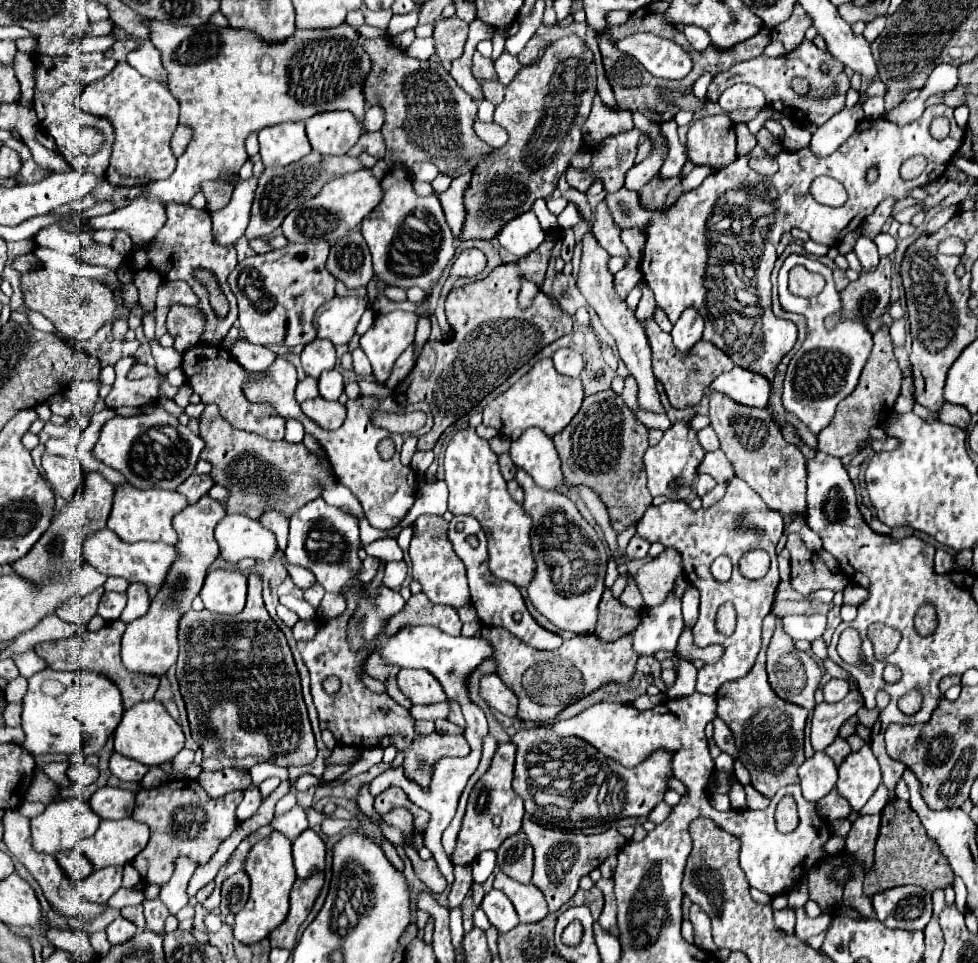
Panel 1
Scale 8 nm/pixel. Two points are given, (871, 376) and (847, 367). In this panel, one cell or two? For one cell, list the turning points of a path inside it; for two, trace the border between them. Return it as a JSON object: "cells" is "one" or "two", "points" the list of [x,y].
{"cells":"two","points":[[817,435],[819,435],[823,428],[829,425],[841,400],[847,398],[857,387],[861,372],[874,346],[873,331]]}

